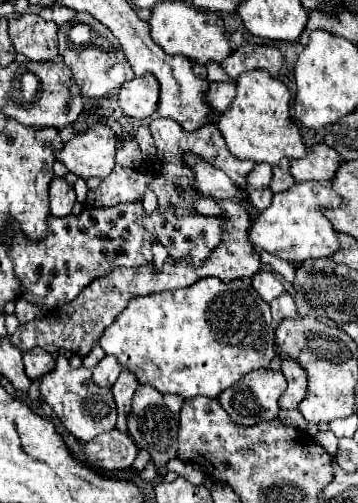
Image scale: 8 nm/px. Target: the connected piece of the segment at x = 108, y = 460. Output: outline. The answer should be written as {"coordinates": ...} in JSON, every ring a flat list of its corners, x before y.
{"coordinates":[[117,429,101,433,95,441,83,443,83,451,89,459,89,465,99,471,125,471,131,467,137,445,127,433,119,433]]}

